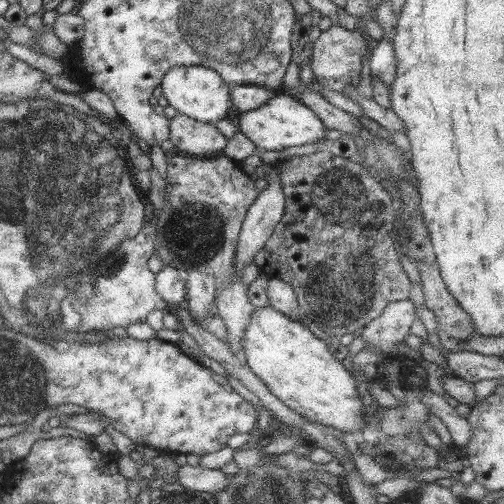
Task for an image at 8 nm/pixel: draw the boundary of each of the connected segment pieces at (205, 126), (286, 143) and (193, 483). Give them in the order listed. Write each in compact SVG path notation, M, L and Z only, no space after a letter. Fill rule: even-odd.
M177 113L169 121L169 142L177 153L204 158L221 152L227 139L213 125Z
M283 90L277 91L268 102L256 110L240 113L238 116L238 131L244 134L255 146L255 150L276 150L284 152L291 146L315 144L325 138L325 126L320 117L307 105L291 100Z
M183 464L178 465L175 477L176 482L181 483L185 488L215 495L227 486L229 475L220 469L209 469L198 464L193 466Z

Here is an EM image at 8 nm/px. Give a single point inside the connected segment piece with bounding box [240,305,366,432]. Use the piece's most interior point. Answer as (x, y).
(294, 366)

